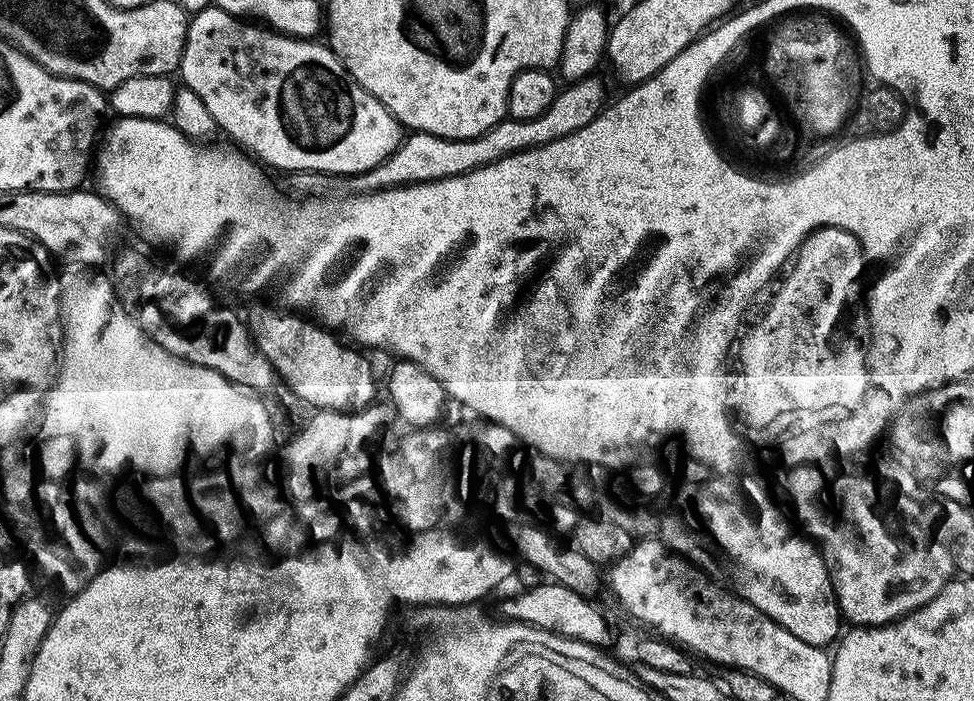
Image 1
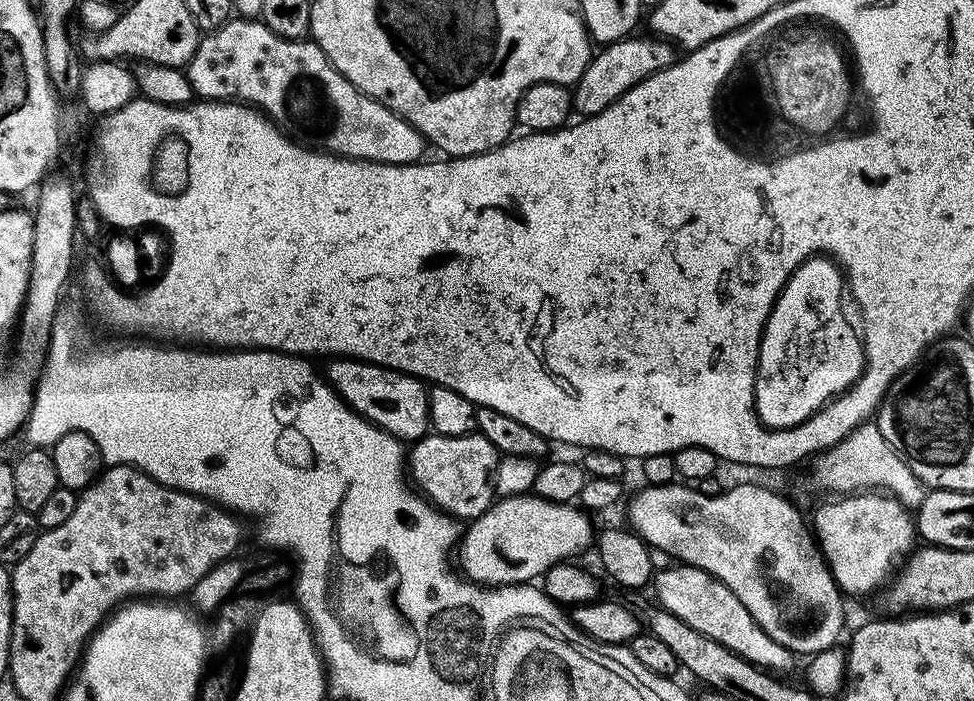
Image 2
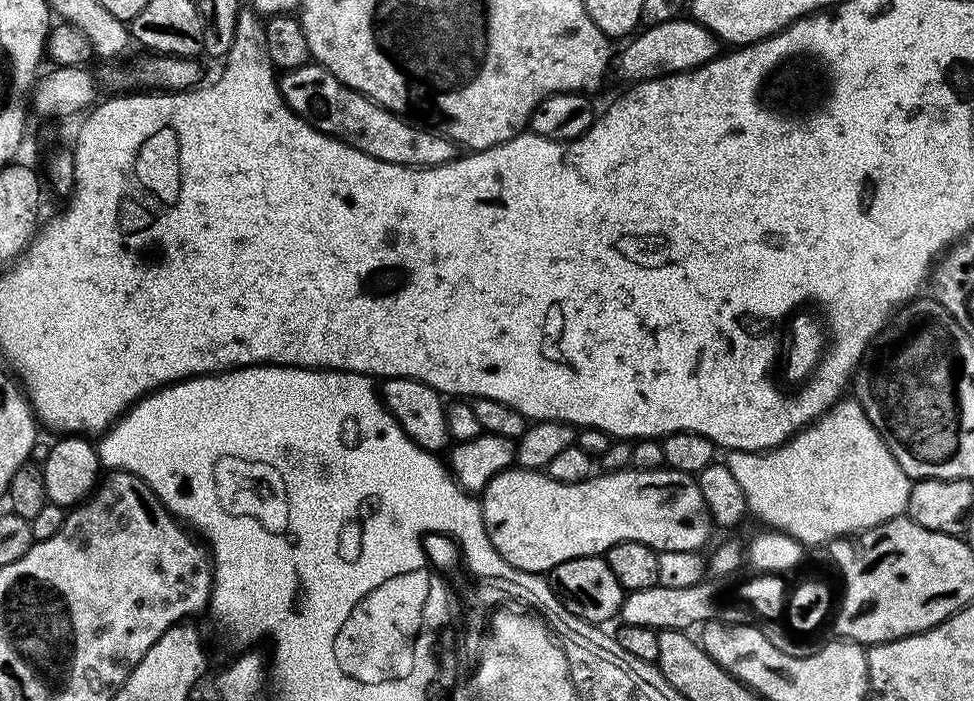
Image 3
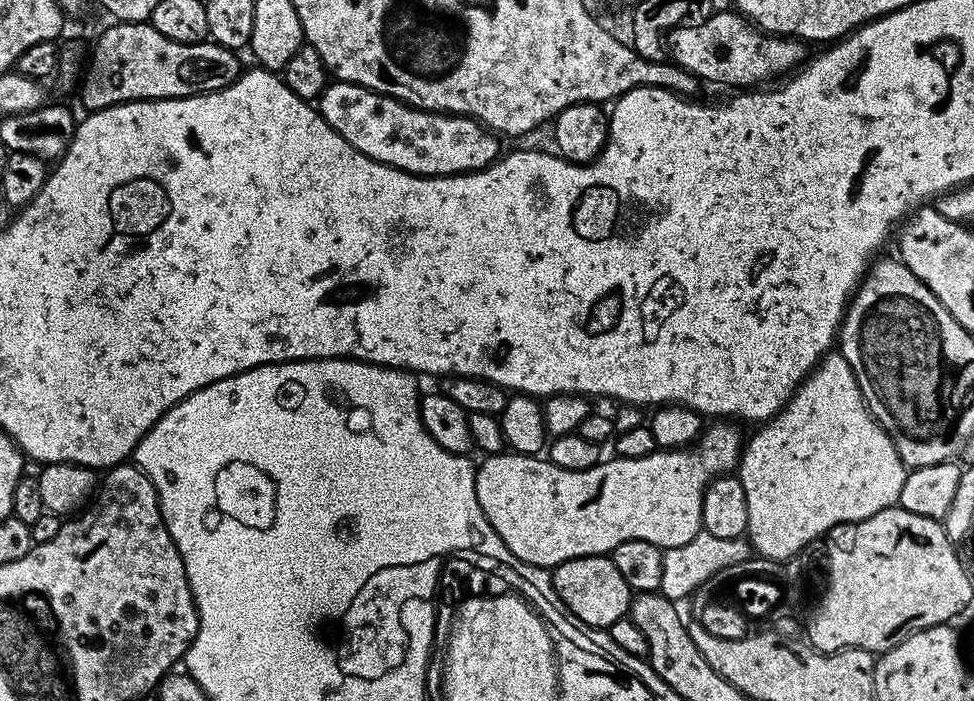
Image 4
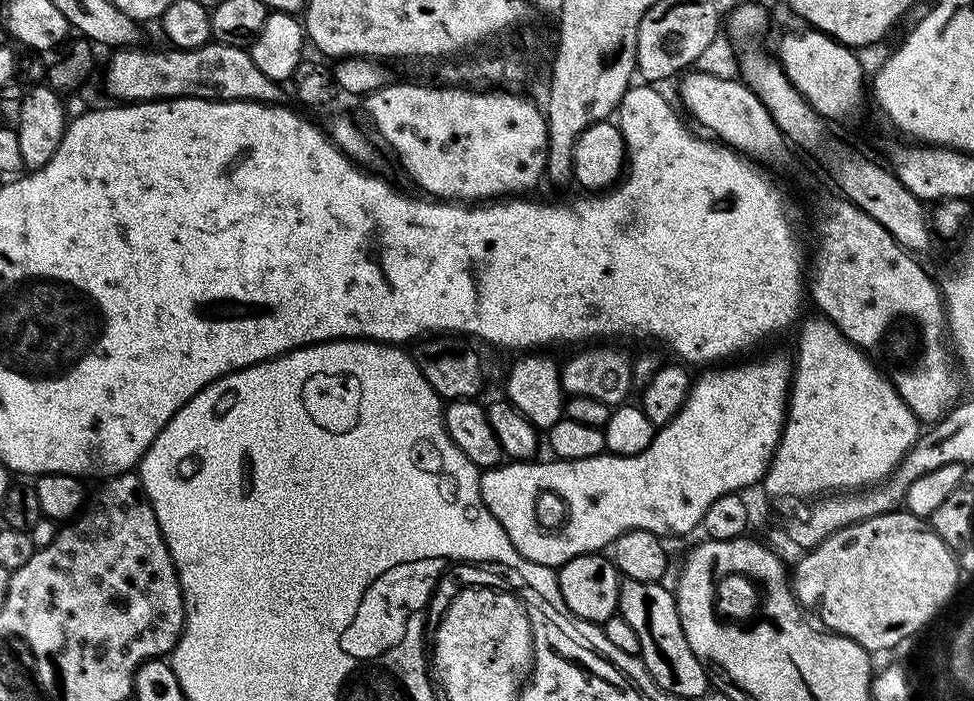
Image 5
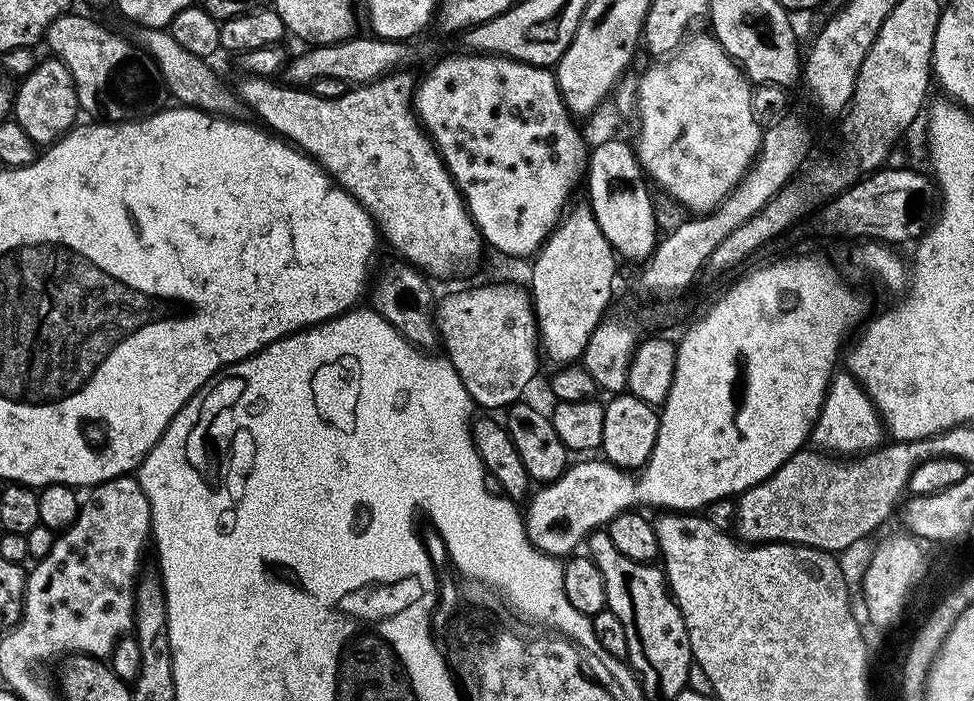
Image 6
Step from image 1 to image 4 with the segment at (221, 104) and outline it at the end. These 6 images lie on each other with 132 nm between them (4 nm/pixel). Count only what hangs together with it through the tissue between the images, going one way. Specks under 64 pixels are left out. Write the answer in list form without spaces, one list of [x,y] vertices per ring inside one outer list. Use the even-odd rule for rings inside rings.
[[[329,83],[320,95],[318,111],[334,131],[342,134],[342,138],[346,138],[354,150],[366,154],[366,158],[374,158],[374,162],[389,164],[391,168],[412,172],[416,176],[457,176],[460,172],[478,172],[494,163],[502,152],[497,133],[489,132],[484,125],[471,120],[469,116],[449,116],[447,112],[411,108],[409,104],[357,84]]]

